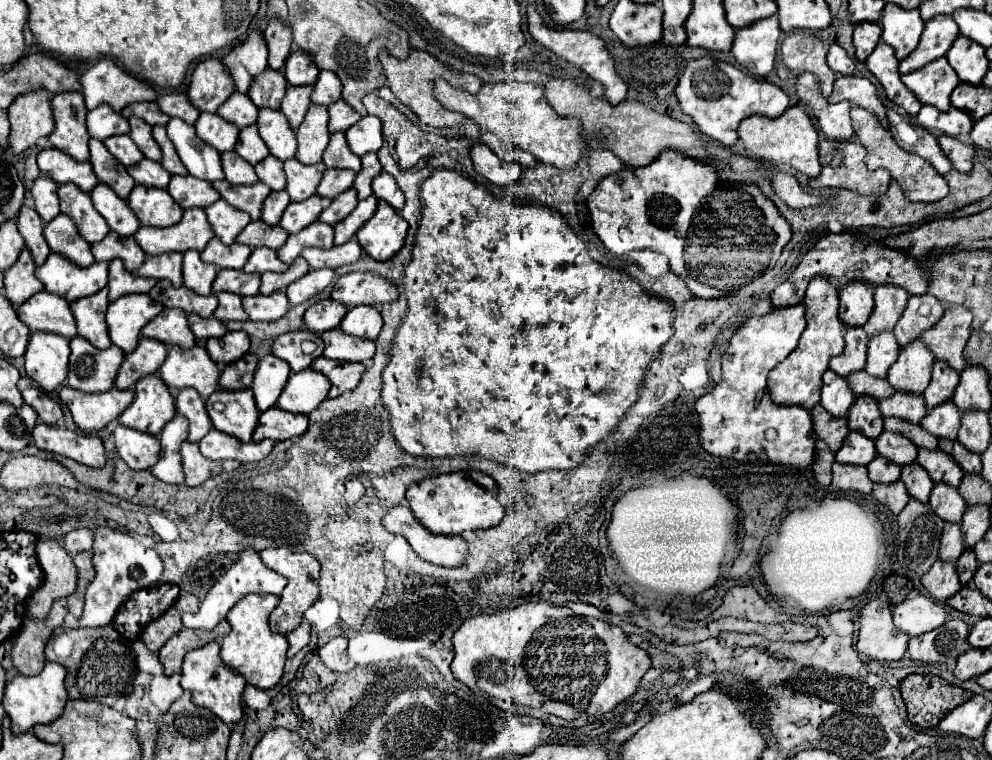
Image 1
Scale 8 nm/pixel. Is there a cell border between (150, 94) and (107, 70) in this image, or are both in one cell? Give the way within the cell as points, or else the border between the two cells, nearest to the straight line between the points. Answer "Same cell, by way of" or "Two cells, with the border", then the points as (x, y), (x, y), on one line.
Same cell, by way of (124, 81)

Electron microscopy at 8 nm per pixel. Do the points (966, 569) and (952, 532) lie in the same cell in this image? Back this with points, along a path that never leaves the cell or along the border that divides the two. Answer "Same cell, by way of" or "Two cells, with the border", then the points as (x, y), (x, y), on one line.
Two cells, with the border (955, 563), (959, 559), (959, 556), (961, 556), (961, 554), (963, 554), (963, 552), (966, 550), (966, 548)

